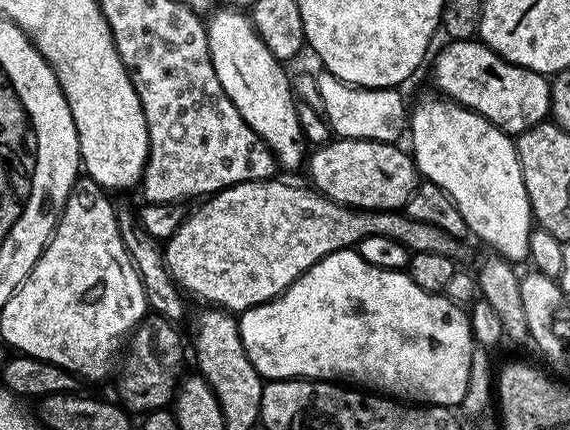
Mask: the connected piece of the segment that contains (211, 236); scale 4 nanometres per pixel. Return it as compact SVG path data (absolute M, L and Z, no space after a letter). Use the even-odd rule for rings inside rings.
M271 177L226 187L199 202L199 207L183 218L174 236L165 240L164 254L170 278L191 300L199 299L202 305L241 313L287 291L303 273L316 265L316 261L337 251L351 250L364 241L364 237L383 235L392 241L400 241L400 245L412 253L438 253L455 261L461 261L466 255L467 244L463 240L444 233L444 229L436 229L436 225L416 221L401 210L364 211L357 207L345 207L306 187L293 187L290 183L281 183L278 177Z

